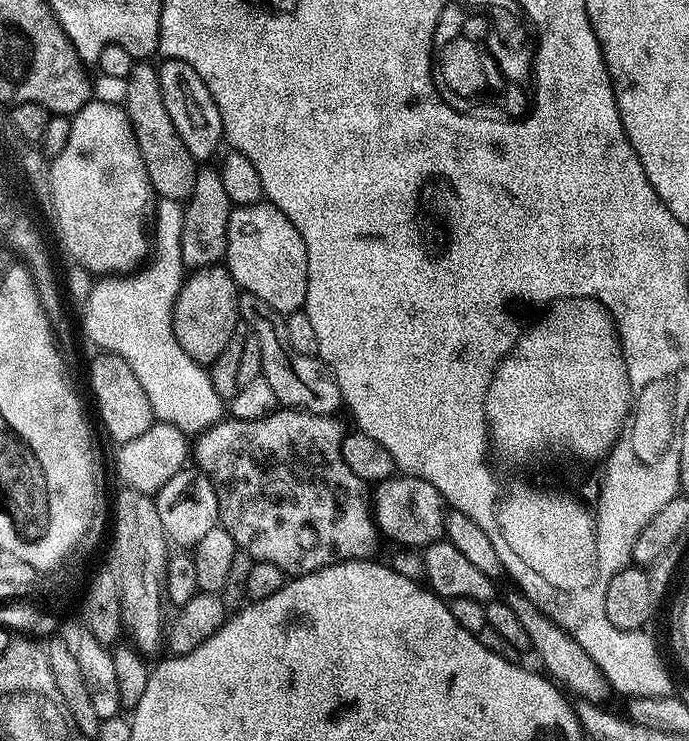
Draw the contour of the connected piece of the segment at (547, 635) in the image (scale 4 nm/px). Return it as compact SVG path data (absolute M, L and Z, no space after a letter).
M508 586L505 592L503 589L502 599L506 606L510 606L510 610L514 610L514 614L518 614L518 622L522 622L522 627L526 629L526 638L530 638L532 643L531 651L536 652L537 658L544 663L544 670L549 677L565 689L570 688L575 697L593 702L606 700L605 696L610 692L607 678L602 674L602 670L598 670L594 658L590 658L590 654L586 654L586 650L582 650L582 646L578 646L578 642L574 642L574 638L570 638L566 630L557 626L545 612L539 612L534 602L530 602L528 595L515 586Z

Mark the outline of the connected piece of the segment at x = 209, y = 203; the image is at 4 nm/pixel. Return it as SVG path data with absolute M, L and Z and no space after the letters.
M204 166L197 171L194 190L183 205L182 262L188 270L220 264L228 251L228 223L234 205L222 186L219 171L215 167L208 167L212 166Z

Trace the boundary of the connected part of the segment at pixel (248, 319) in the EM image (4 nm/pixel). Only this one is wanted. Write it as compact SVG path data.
M241 291L240 319L248 325L255 347L256 344L260 347L259 371L266 378L266 382L270 382L277 401L283 407L313 412L319 416L333 415L337 411L335 408L341 407L340 387L331 371L317 357L290 354L285 313L274 310L274 306L262 302L262 298Z

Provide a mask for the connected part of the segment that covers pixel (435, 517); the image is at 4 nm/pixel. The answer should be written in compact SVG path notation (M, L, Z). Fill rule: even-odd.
M393 474L379 481L370 496L372 519L381 537L389 536L393 545L423 550L444 534L444 497L420 476Z

